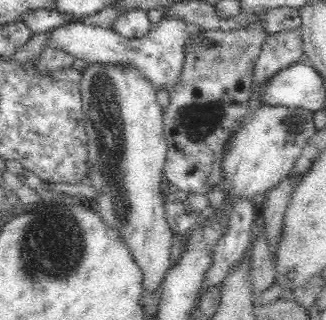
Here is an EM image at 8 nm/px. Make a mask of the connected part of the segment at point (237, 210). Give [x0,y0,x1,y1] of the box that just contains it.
[201,198,255,294]

